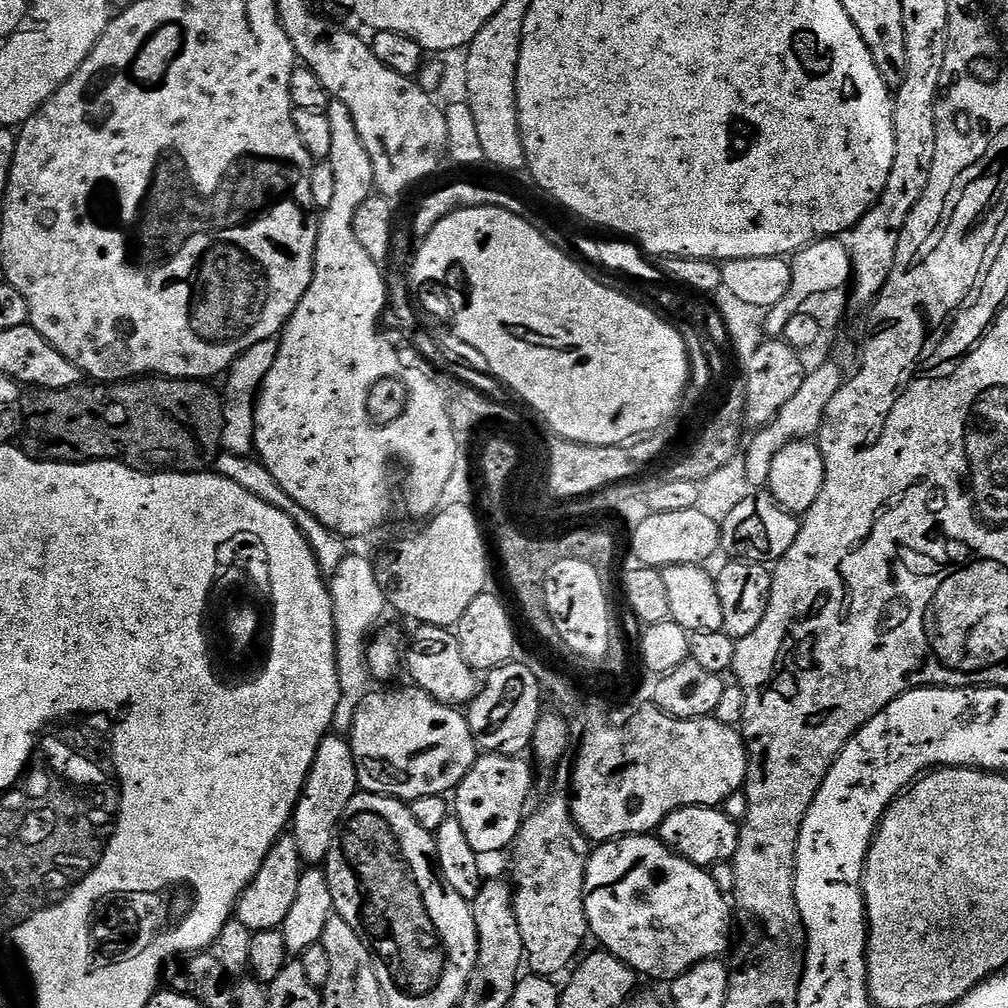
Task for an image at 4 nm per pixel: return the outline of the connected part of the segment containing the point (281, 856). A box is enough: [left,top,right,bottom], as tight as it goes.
[234,834,302,933]

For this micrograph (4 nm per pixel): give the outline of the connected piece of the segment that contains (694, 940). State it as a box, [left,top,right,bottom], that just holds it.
[584,834,734,982]

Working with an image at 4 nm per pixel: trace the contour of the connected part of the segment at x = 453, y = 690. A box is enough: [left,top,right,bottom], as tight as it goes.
[402,624,478,706]

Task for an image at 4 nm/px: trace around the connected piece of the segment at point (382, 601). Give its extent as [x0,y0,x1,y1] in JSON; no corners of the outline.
[330,554,386,734]

